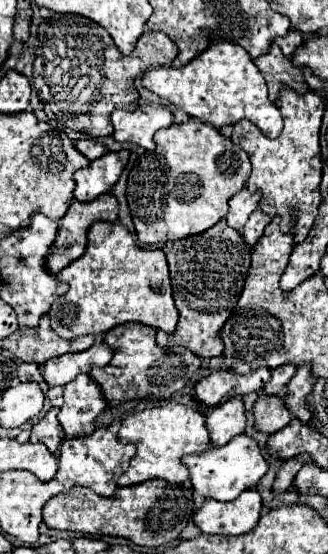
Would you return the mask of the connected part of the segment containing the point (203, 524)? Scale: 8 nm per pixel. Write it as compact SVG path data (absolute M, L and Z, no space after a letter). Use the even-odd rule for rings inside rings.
M245 490L231 502L205 500L193 514L193 522L203 534L239 536L255 528L261 508L261 494L257 490Z

